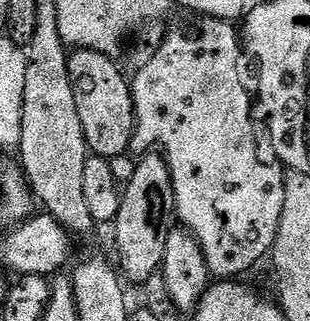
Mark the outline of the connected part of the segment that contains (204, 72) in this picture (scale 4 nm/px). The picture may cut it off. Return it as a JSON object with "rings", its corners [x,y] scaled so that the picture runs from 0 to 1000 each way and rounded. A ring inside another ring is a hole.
{"rings":[[[661,50],[616,53],[616,69],[587,69],[565,93],[535,106],[523,146],[461,199],[445,218],[445,234],[429,234],[426,277],[432,287],[432,374],[439,402],[432,442],[461,442],[471,461],[506,461],[523,489],[535,495],[548,545],[555,548],[555,586],[561,589],[561,660],[577,692],[613,720],[642,760],[652,763],[658,810],[681,857],[703,872],[755,872],[790,841],[806,841],[845,801],[874,788],[884,751],[903,710],[903,673],[916,660],[916,586],[923,583],[923,542],[913,520],[897,511],[868,517],[832,495],[832,455],[819,445],[823,371],[813,364],[813,293],[781,259],[781,231],[768,221],[768,190],[784,190],[787,159],[774,128],[771,97],[752,65],[723,56],[671,56]]]}

